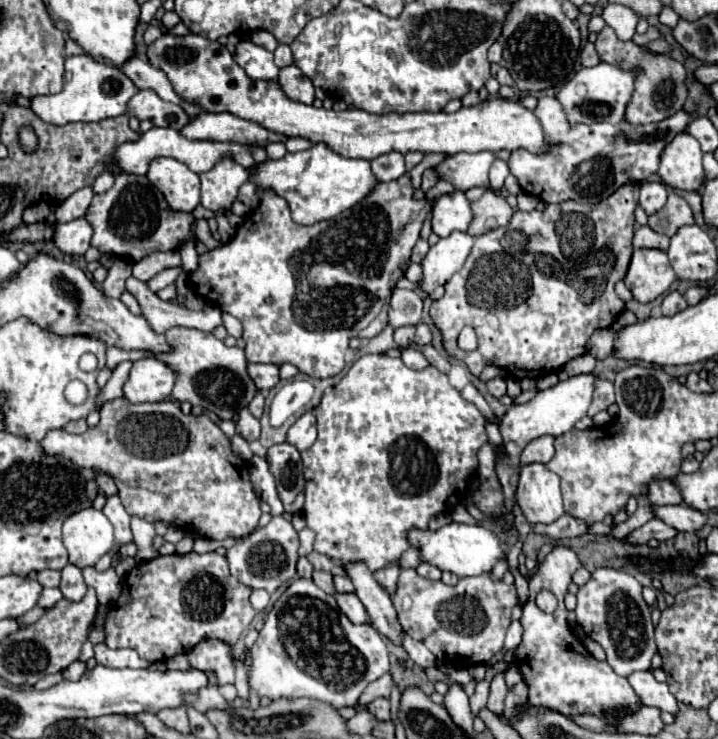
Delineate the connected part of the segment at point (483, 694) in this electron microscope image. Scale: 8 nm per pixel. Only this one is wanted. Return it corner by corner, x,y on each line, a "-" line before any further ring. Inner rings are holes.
499,661
493,669
487,669
485,679
477,683
475,693
473,693
473,697
471,697
471,711
473,711
473,715
479,715
479,711
485,709
485,705
487,705
487,695
489,695
489,681
491,681
491,677
493,677
497,671
503,671
503,669
507,669
507,665
505,665
503,661

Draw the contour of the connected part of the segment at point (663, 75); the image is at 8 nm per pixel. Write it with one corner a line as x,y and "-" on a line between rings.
603,27
597,33
595,49
597,49
603,63
611,63
619,69
637,71
633,95
631,95
631,101
627,103
627,117
625,119
629,123
633,123
633,125
657,123
657,121
663,121
683,109
683,105
687,101
687,83
685,83
687,71
685,71
683,63
675,61
667,53
653,53
649,49
643,49
643,47
635,45
633,41
619,41
611,27

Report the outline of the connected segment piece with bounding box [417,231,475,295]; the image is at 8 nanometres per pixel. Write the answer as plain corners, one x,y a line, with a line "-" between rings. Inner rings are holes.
461,231
451,233
445,239
439,239
429,253
423,257
423,279
417,283
417,287
431,295
439,285
445,285
455,271
459,271
473,247
473,237

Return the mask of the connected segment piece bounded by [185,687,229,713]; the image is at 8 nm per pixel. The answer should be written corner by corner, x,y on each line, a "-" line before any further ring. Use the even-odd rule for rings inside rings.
203,687
203,689
199,691
199,697
187,695
185,699
187,699
187,705
195,707
195,709
201,711
201,713
205,713
205,711
211,709
211,707
217,707
217,709
227,709
227,707
229,707
229,703
221,697
221,693
219,693
217,687

